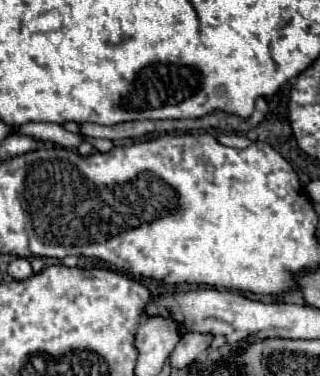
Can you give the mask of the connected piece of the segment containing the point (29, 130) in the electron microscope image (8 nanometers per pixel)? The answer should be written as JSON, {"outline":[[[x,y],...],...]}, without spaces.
{"outline":[[[24,123],[18,127],[18,131],[42,141],[52,141],[66,149],[76,149],[84,141],[82,135],[68,133],[62,125],[56,125],[56,123]]]}

